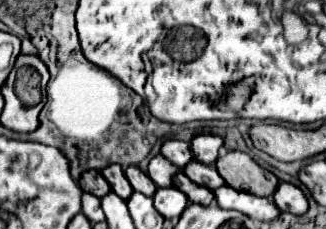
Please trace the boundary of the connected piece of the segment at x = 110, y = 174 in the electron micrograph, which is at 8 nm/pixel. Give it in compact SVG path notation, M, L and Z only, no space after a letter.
M111 164L111 166L107 166L101 174L105 176L105 180L109 182L111 190L113 190L121 200L129 200L129 196L133 194L133 188L131 188L131 184L127 182L125 172L121 170L119 164Z

